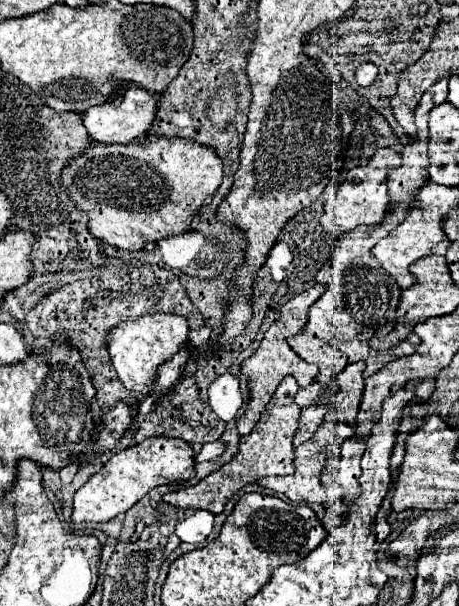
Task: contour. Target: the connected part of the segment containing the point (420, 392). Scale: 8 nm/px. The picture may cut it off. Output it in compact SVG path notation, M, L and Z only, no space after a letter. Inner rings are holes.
M432 380L430 384L416 384L416 388L414 388L414 398L416 398L418 402L426 402L432 392L434 392L434 380Z

